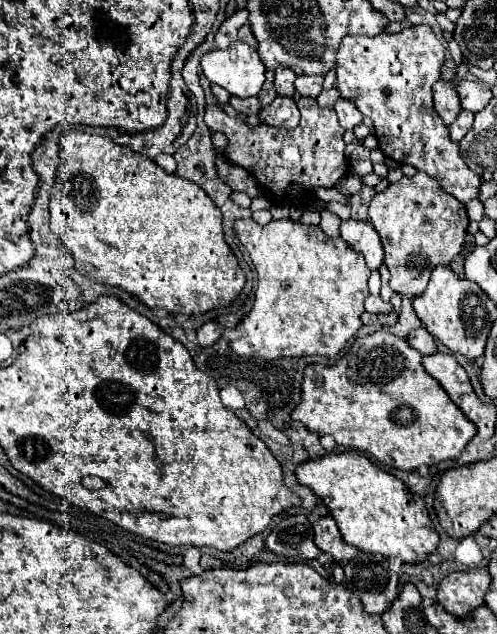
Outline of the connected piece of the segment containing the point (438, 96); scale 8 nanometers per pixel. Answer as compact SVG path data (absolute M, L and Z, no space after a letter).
M461 63L457 67L455 79L453 81L443 81L439 79L433 85L433 101L435 101L435 111L439 113L439 117L443 119L445 125L453 123L461 111L461 101L457 95L457 83L463 79L468 73L468 64Z

